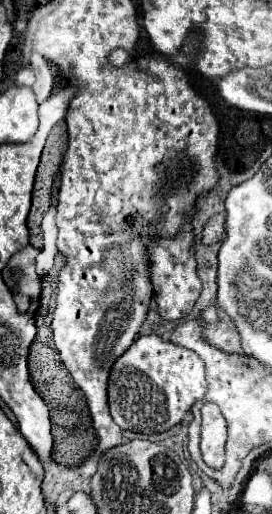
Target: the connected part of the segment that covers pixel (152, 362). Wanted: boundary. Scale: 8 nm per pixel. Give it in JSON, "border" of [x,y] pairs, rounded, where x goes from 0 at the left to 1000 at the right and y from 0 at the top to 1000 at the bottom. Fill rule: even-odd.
{"border":[[[526,652],[511,656],[474,683],[430,698],[430,706],[408,718],[401,733],[401,792],[408,792],[408,811],[445,835],[474,835],[496,842],[599,842],[643,831],[651,823],[673,819],[680,804],[754,768],[761,761],[761,741],[754,741],[754,710],[724,687],[658,675],[643,667],[599,663],[577,652]],[[496,772],[518,772],[511,784],[496,784]]]}

